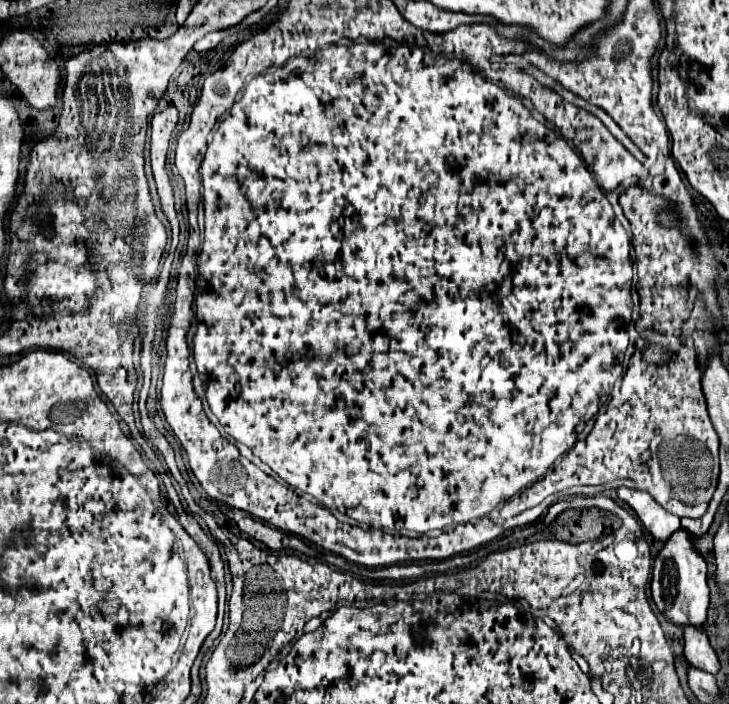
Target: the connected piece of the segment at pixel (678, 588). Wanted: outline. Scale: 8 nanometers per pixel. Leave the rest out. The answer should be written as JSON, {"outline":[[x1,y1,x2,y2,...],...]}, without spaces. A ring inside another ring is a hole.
{"outline":[[686,529,674,531,670,539,664,543,660,553,654,559,654,575,652,575,652,599,660,613,664,613,674,625,686,627,704,627,706,623,706,611,710,601,710,589,708,589,708,569,704,557,694,547,694,541]]}

